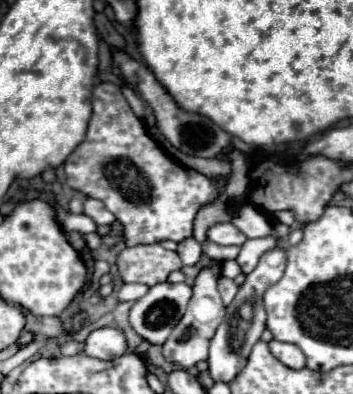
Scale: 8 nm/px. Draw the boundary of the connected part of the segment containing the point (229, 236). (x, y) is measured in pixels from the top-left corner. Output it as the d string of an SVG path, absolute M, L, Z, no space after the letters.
M219 223L207 231L209 241L223 241L223 245L243 245L245 235L233 223Z

